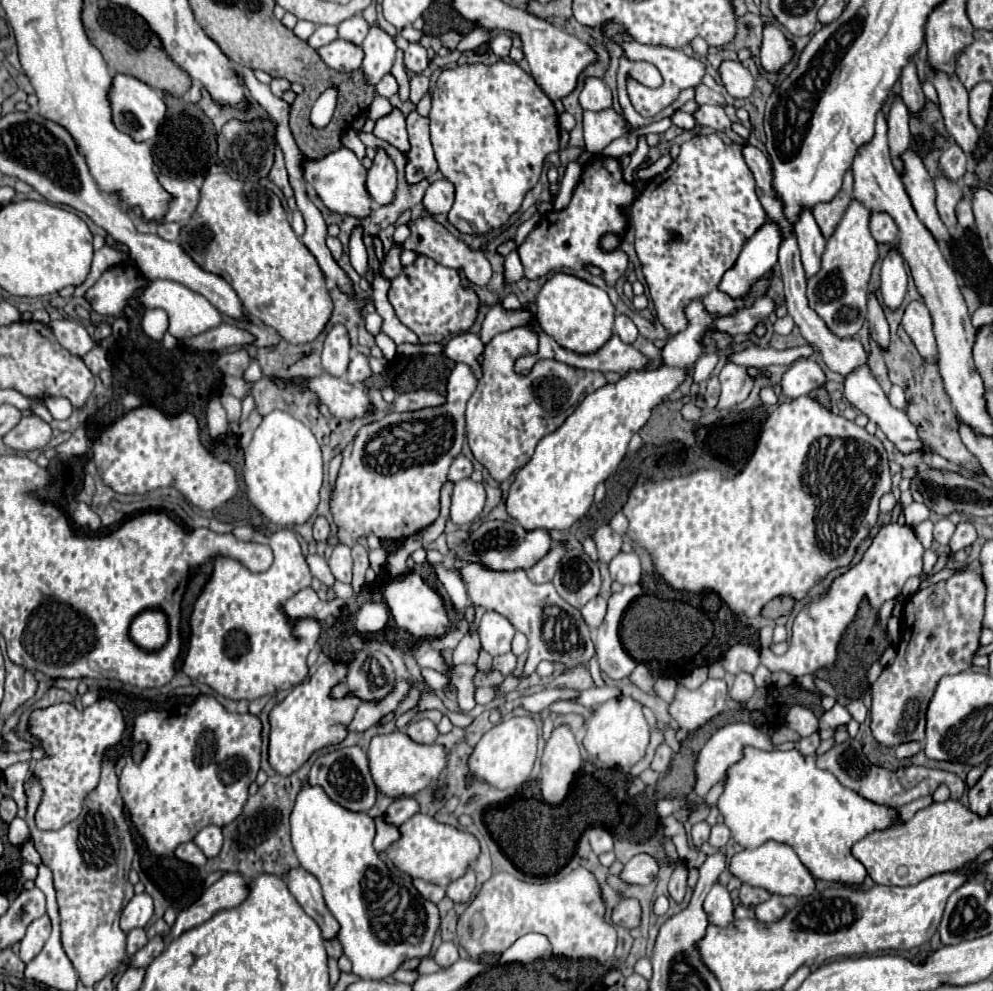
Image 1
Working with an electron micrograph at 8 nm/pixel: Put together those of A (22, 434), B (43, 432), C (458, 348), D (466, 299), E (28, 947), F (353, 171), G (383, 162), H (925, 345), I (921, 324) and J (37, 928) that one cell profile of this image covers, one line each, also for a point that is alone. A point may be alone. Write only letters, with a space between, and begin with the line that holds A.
A B
C
D
E J
F
G
H I

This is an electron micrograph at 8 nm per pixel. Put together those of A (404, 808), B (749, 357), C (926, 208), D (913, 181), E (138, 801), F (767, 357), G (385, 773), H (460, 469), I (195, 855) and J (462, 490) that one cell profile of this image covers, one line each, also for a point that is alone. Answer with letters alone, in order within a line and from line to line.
A
B F
C D
E
G
H
I
J

